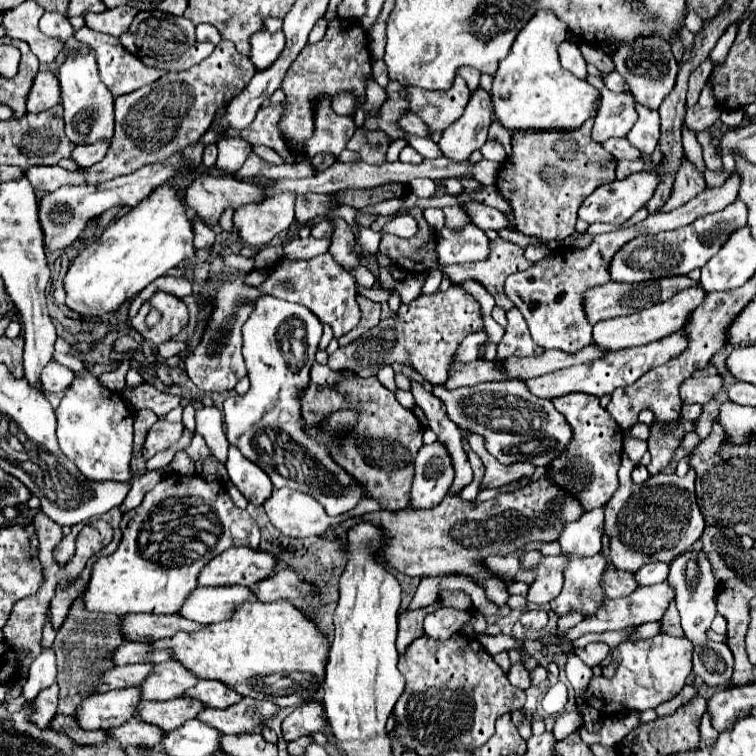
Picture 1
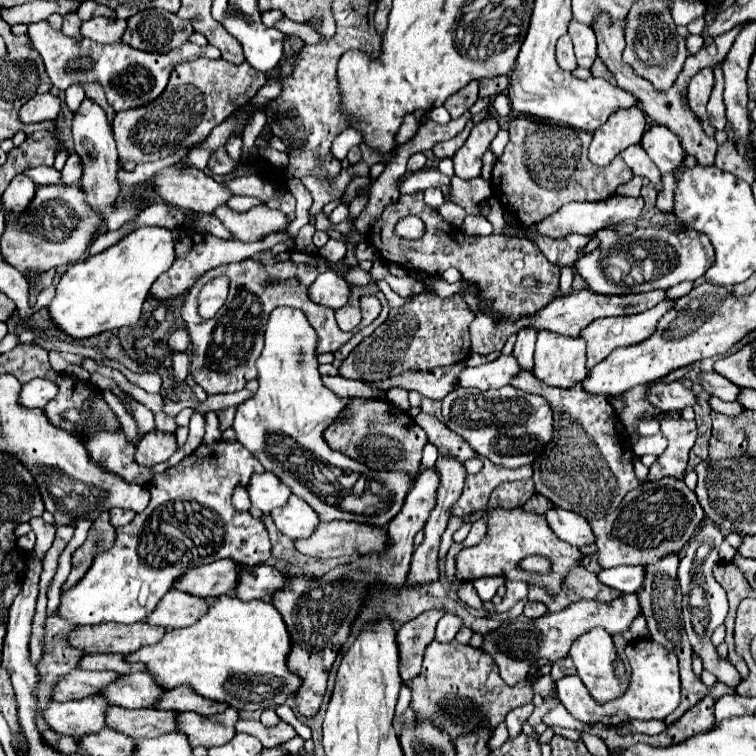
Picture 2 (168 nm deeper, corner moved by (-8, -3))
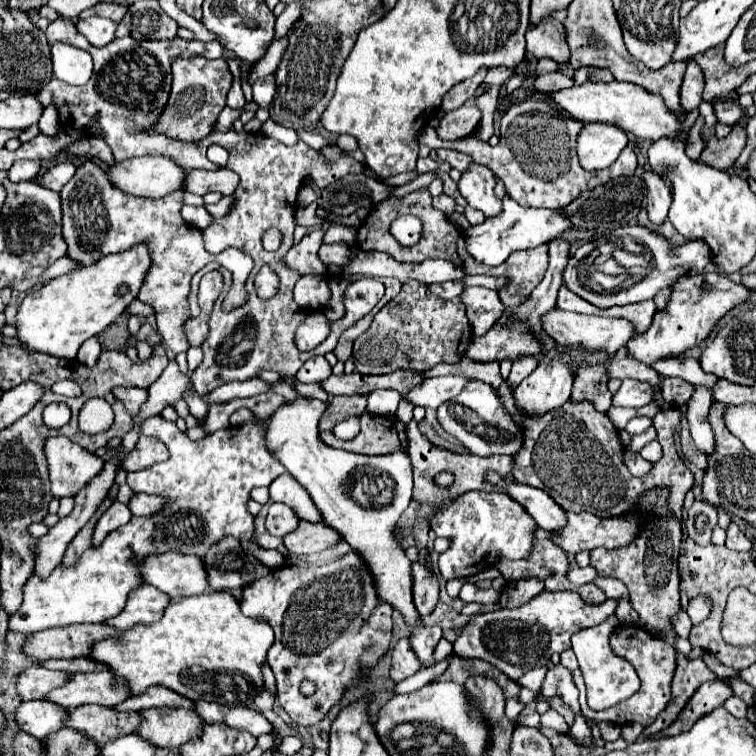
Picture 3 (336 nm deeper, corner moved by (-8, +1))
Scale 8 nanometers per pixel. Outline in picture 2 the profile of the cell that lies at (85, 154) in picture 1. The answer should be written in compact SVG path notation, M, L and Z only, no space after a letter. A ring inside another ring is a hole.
M70 154L66 166L62 168L62 184L64 186L72 186L80 180L80 174L82 174L82 164L78 160L76 154Z

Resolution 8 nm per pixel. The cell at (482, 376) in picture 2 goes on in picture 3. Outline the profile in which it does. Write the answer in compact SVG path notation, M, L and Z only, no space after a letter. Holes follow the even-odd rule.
M460 374L428 378L428 380L424 380L424 384L420 384L418 388L414 388L412 392L404 394L404 398L408 398L416 406L438 408L446 400L458 396L462 392L462 388L466 386L466 382L468 382L468 378L464 378Z

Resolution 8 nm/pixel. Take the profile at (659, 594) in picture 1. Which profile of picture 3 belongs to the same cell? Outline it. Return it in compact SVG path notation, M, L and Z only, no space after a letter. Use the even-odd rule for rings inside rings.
M542 592L528 604L516 610L492 610L474 616L454 642L454 652L466 658L480 658L494 664L508 678L518 680L534 668L548 664L546 654L564 652L570 648L570 636L582 628L596 626L610 618L618 608L618 600L608 598L602 604L588 604L578 592Z

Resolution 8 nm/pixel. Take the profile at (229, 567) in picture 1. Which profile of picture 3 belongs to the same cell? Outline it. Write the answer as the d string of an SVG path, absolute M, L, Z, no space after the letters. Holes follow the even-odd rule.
M166 552L162 556L150 556L142 566L146 584L156 586L172 598L198 596L210 590L208 572L198 556L182 556Z

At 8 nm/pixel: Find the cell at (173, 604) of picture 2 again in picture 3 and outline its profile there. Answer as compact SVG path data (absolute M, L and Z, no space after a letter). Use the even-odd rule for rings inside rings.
M142 586L134 596L130 596L130 602L126 604L126 610L122 616L116 616L114 620L106 620L106 624L126 632L134 628L136 624L154 624L162 620L162 614L166 606L170 604L170 596L160 592L154 586Z

